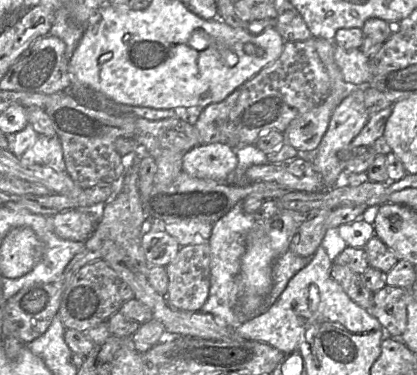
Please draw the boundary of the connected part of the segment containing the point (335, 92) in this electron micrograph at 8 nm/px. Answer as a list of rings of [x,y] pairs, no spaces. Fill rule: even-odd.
[[[321,38],[314,39],[315,48],[330,78],[330,93],[327,98],[318,106],[294,119],[284,131],[286,141],[296,148],[299,156],[308,159],[308,156],[314,154],[317,150],[324,134],[329,126],[330,118],[335,108],[350,93],[351,87],[345,82],[341,70],[334,59],[334,41],[328,41]]]

